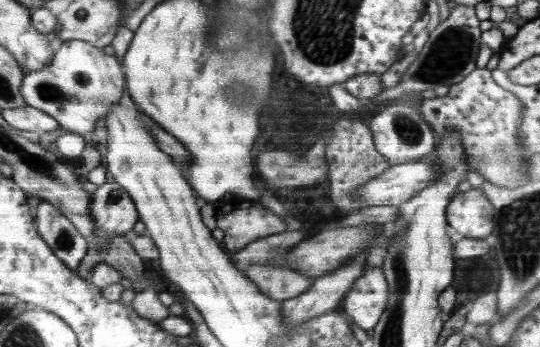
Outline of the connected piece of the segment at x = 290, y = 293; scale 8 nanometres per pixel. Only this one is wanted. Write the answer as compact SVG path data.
M251 265L244 269L244 276L252 280L264 295L282 303L304 293L313 281L313 278L304 277L286 267L270 265Z

